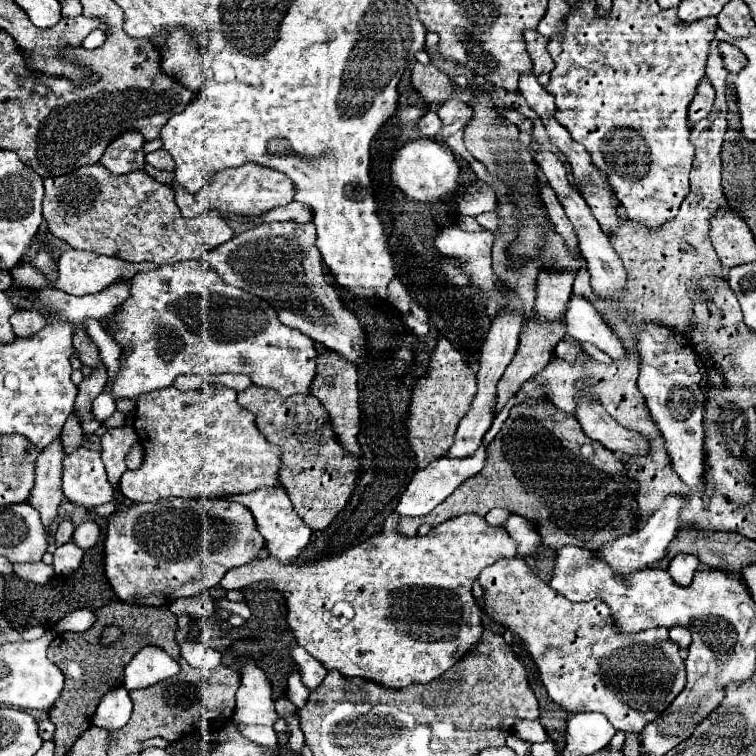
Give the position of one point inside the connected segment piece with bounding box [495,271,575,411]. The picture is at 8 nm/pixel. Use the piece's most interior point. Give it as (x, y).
(545, 328)

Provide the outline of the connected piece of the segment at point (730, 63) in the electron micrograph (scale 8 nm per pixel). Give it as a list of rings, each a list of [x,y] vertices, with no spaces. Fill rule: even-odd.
[[[719,43],[719,51],[723,55],[723,63],[725,63],[727,71],[739,73],[747,65],[747,57],[741,53],[739,47],[735,47],[731,43]]]

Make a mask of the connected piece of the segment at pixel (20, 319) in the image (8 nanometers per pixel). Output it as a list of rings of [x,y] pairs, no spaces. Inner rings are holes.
[[[19,309],[13,317],[11,317],[11,325],[17,337],[31,337],[37,331],[41,331],[47,323],[45,317],[37,311],[27,311],[27,309]]]

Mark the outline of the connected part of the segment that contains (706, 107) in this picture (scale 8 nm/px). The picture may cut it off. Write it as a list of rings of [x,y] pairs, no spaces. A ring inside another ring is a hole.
[[[703,77],[703,81],[697,87],[697,95],[689,107],[689,121],[697,123],[697,121],[705,119],[705,115],[709,115],[709,111],[713,107],[713,101],[715,101],[715,89],[713,89],[711,81],[707,77]]]

